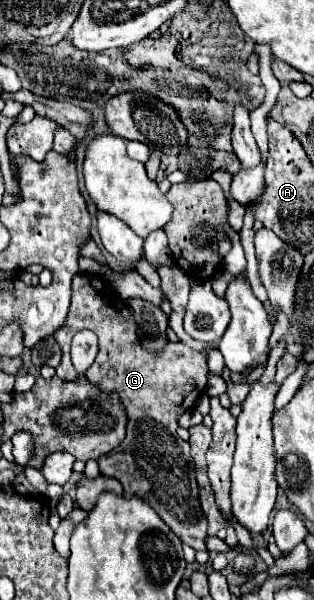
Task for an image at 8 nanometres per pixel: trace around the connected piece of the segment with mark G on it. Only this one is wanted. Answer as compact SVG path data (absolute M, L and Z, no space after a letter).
M78 274L74 278L72 306L62 330L56 332L56 342L62 348L62 362L56 368L56 376L62 380L76 380L80 376L70 360L70 342L76 332L84 328L92 330L98 336L98 356L84 376L102 392L116 392L128 416L126 438L118 450L98 458L100 472L120 480L126 496L136 494L144 498L182 540L182 544L208 552L208 522L198 498L190 444L176 434L178 416L192 410L206 388L206 356L190 350L182 342L168 342L162 358L148 354L138 344L132 314L120 314L116 304L118 296L100 276Z

